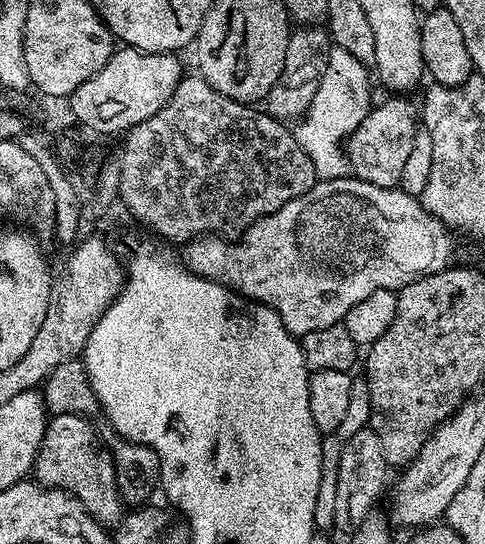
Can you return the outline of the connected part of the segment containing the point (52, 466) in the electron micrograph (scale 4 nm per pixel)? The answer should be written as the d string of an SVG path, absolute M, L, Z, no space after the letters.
M83 414L51 415L48 419L48 426L44 430L44 439L36 453L34 478L42 486L59 488L74 495L84 505L84 509L94 515L100 526L115 528L119 526L120 519L126 513L126 503L121 498L120 489L116 484L116 463L112 453L106 448L98 430L96 434L95 428L91 425L95 426Z

